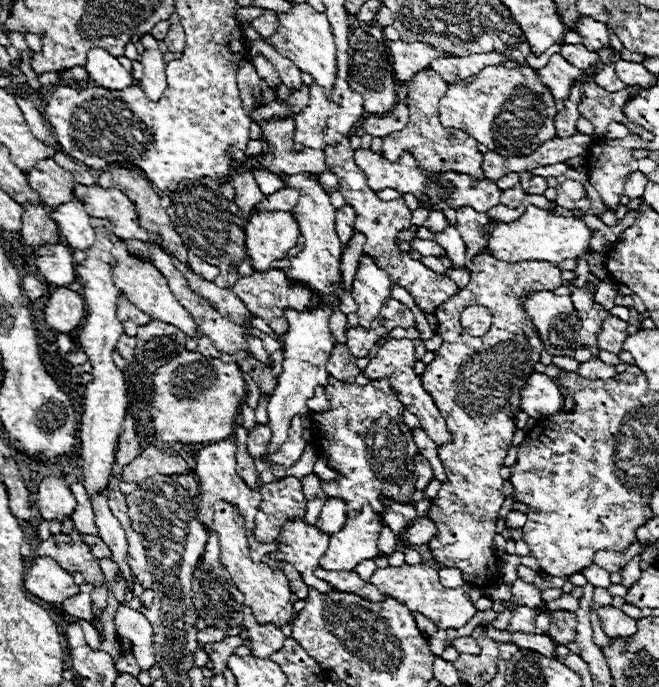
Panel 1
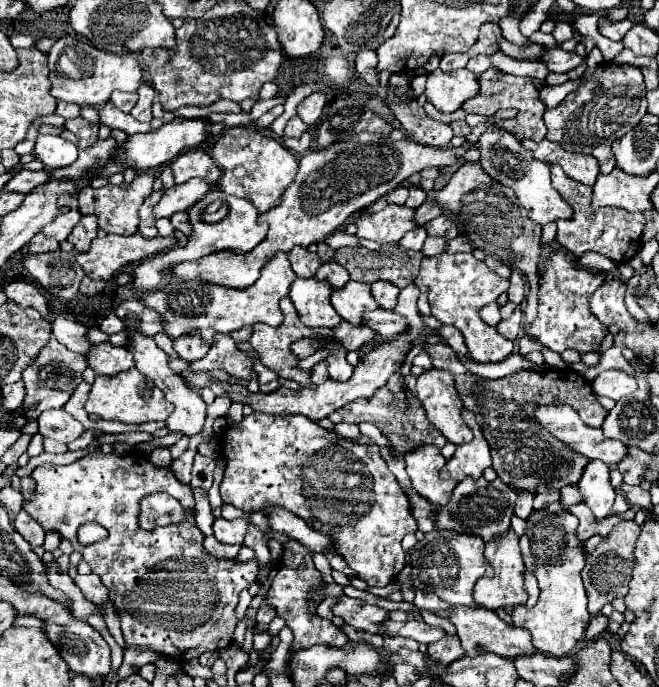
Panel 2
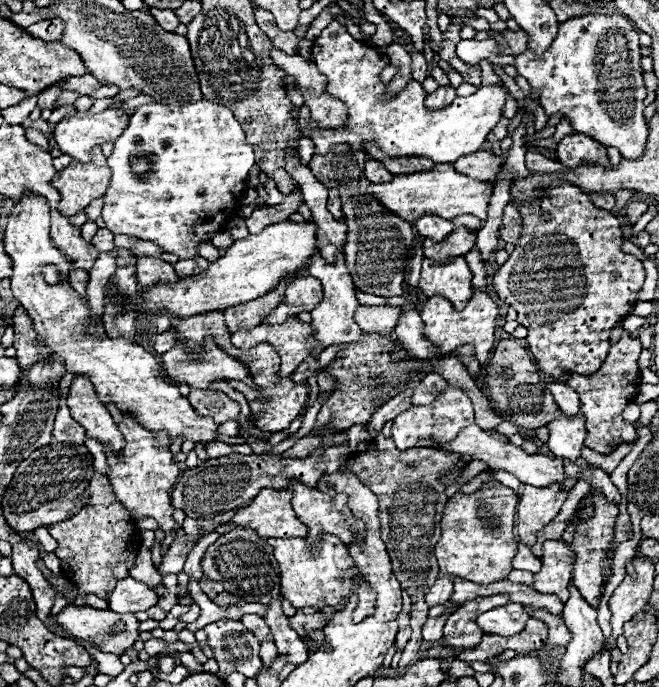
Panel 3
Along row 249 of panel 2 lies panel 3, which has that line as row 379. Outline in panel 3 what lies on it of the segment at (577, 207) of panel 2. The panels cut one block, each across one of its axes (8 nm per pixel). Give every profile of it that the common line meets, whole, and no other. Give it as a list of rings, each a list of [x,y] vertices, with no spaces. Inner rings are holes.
[[[624,330],[622,338],[610,346],[606,360],[596,374],[592,374],[592,376],[580,376],[576,372],[566,374],[564,384],[578,392],[580,412],[586,416],[586,430],[588,430],[586,446],[600,454],[606,454],[610,450],[610,446],[618,444],[620,438],[622,438],[622,442],[636,440],[634,426],[622,418],[622,410],[634,400],[634,394],[638,390],[638,376],[640,376],[638,356],[640,356],[640,352],[642,352],[640,340],[632,338],[630,332]]]

